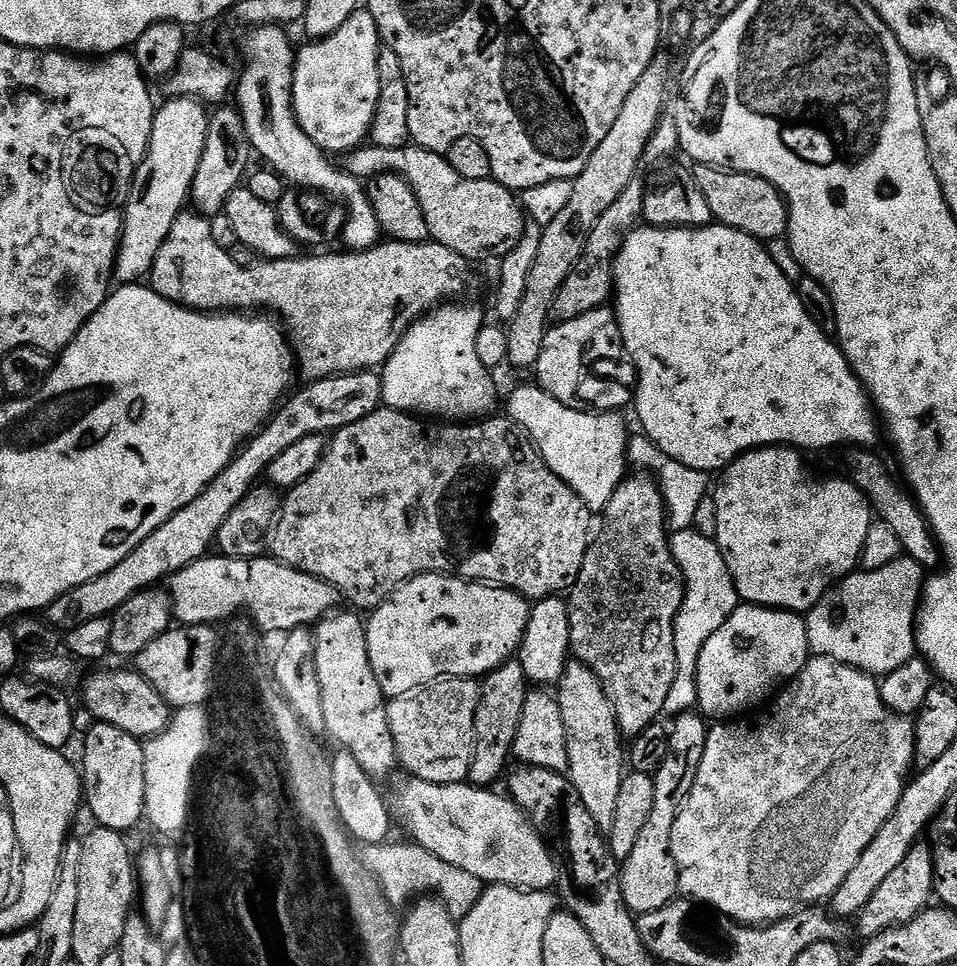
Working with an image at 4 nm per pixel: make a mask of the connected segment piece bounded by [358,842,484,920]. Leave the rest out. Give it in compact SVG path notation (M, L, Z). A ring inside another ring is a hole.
M392 843L361 845L358 850L360 861L379 882L383 896L389 905L397 910L404 910L420 895L437 892L438 898L449 910L451 916L457 920L463 919L473 909L484 889L482 880L475 878L474 874L467 873L466 870L459 869L458 866L443 862L437 855L427 852L420 844Z

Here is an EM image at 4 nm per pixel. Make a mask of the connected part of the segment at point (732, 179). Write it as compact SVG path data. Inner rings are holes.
M696 164L691 173L698 190L702 190L702 198L706 198L706 206L710 206L715 223L742 230L761 242L779 240L787 233L788 205L770 182L749 172L730 172L713 168L711 164Z

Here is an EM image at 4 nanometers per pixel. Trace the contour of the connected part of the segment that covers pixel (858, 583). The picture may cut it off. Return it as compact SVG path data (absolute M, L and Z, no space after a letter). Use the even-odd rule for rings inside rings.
M901 558L890 562L890 566L882 566L882 570L878 570L875 574L860 574L847 582L837 583L815 604L811 612L807 613L809 649L817 656L829 656L843 664L861 668L877 678L898 670L898 666L913 659L916 652L916 614L925 579L925 568L918 562ZM876 588L884 588L884 648L876 641L876 632L868 621L868 615L872 612L871 604L876 600Z

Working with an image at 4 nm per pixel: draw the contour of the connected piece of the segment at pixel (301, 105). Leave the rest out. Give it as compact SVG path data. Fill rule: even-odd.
M357 10L354 14L350 14L350 18L346 18L346 23L338 30L334 30L334 34L330 34L324 40L314 40L305 43L305 48L302 47L296 53L296 65L294 66L294 78L292 79L292 109L296 115L298 126L302 126L302 130L308 137L315 142L322 151L329 154L347 154L353 148L359 148L369 139L372 130L372 119L376 113L376 103L380 97L380 79L378 78L378 54L382 47L382 41L378 34L378 26L374 22L374 18L366 10Z

